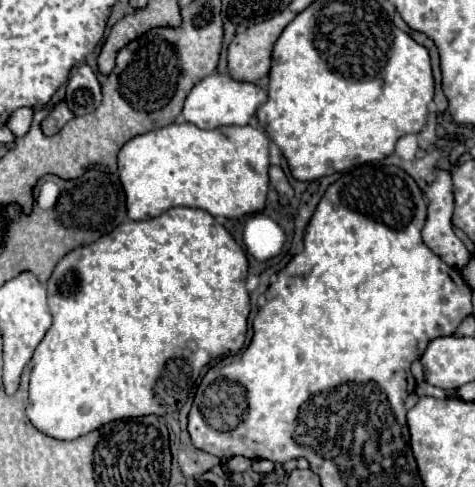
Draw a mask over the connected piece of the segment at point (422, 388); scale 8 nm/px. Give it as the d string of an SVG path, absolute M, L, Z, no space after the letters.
M425 381L421 382L421 383L419 383L417 385L415 393L419 397L422 397L422 396L432 396L432 397L439 398L439 399L447 397L446 393L442 389L437 388L435 386L431 386L430 384L428 384Z

